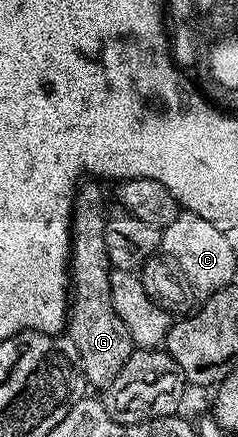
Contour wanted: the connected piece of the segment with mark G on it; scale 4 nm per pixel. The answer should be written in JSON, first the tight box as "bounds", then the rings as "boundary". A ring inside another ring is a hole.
{"bounds":[65,182,133,390],"boundary":[[[83,182],[76,187],[75,190],[75,203],[71,209],[71,258],[69,261],[69,319],[65,329],[66,335],[71,337],[71,341],[77,346],[77,354],[81,354],[81,370],[85,374],[88,385],[92,389],[99,388],[98,390],[105,390],[108,386],[117,379],[117,377],[124,375],[127,364],[127,359],[130,358],[131,352],[133,353],[133,345],[129,338],[129,330],[125,330],[125,322],[121,322],[121,318],[117,318],[117,312],[113,310],[111,302],[111,274],[112,266],[107,257],[105,250],[105,222],[107,221],[109,212],[108,209],[103,209],[103,192],[98,188],[100,185],[95,182]]]}

